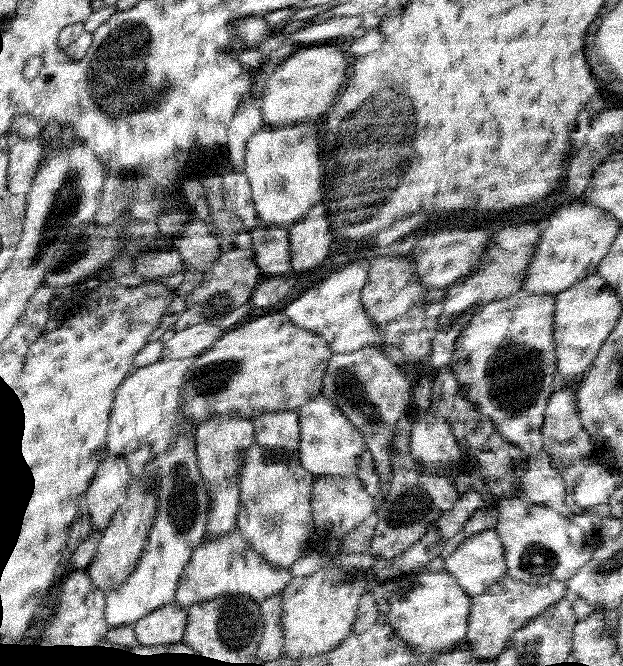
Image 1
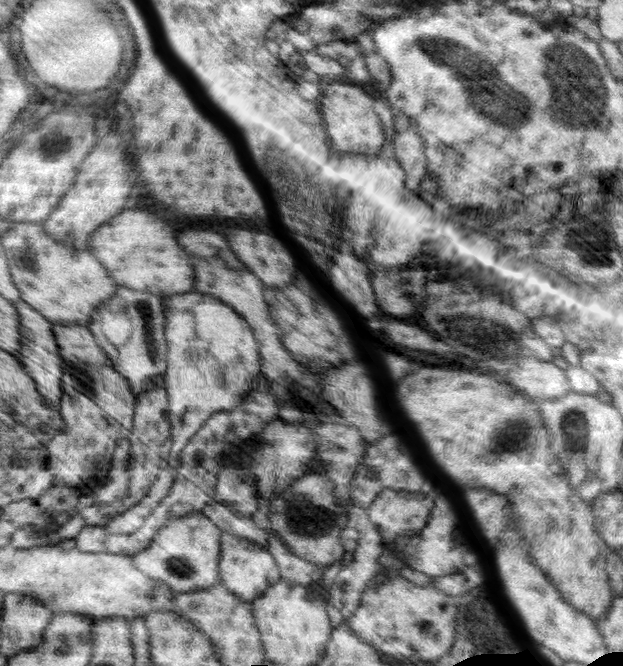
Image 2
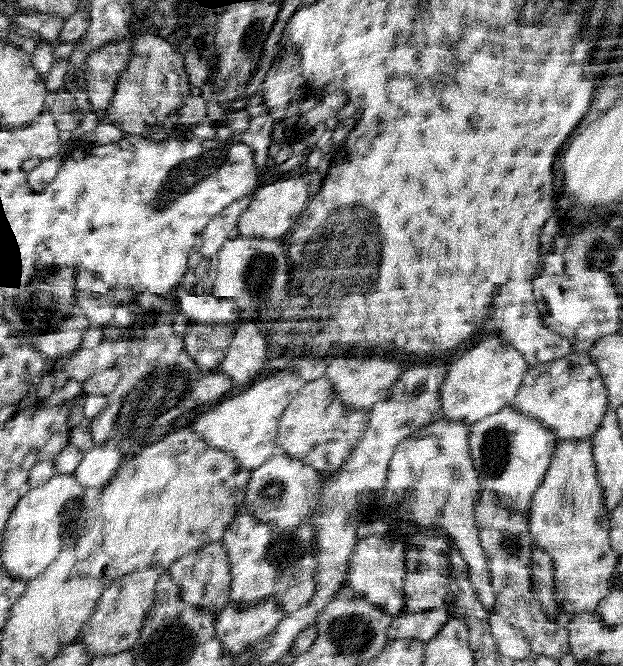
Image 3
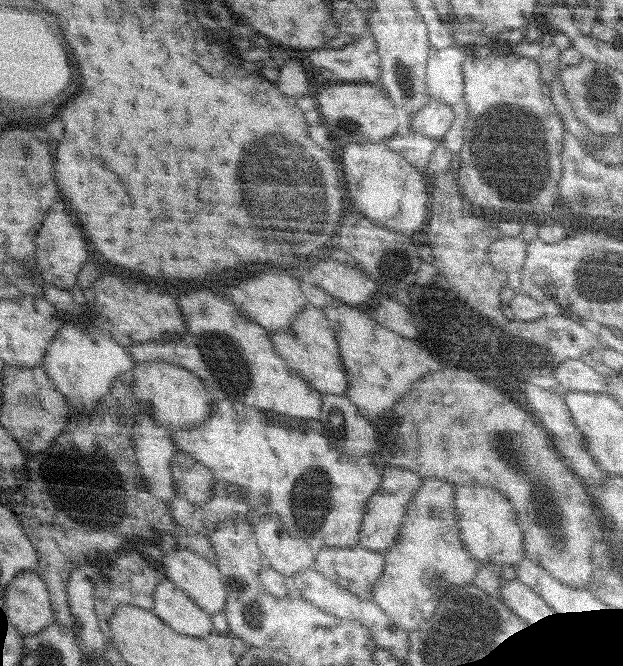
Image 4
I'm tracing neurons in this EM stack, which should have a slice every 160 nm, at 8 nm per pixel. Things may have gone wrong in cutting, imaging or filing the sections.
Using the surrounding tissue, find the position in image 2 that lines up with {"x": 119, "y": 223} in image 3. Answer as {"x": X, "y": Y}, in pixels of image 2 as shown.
{"x": 534, "y": 115}

